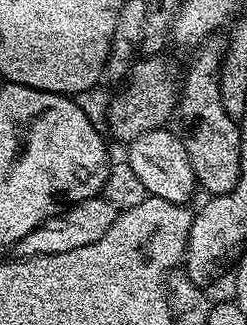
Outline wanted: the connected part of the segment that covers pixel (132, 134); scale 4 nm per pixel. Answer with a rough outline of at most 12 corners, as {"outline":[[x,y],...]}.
{"outline":[[166,55],[131,65],[106,109],[129,143],[173,118],[180,69]]}

